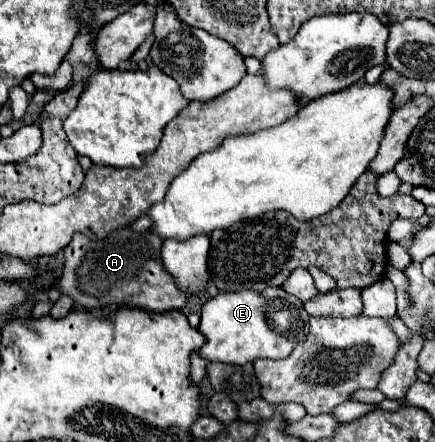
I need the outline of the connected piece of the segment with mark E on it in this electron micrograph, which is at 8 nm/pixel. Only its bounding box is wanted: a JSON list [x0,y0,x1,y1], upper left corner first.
[199,288,301,366]

